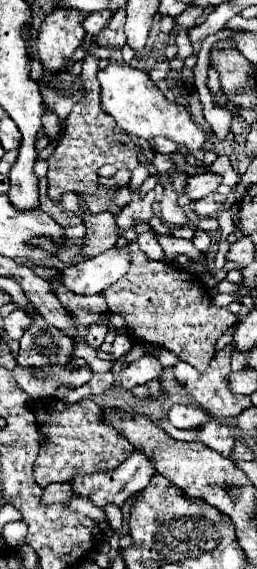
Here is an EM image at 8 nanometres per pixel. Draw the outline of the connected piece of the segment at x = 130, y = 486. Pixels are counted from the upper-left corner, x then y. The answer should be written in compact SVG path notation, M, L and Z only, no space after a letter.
M134 451L112 473L74 475L70 479L70 485L74 495L90 499L98 509L104 511L106 505L122 507L126 499L130 499L150 483L150 477L154 473L156 471L152 461L148 461L144 453Z

